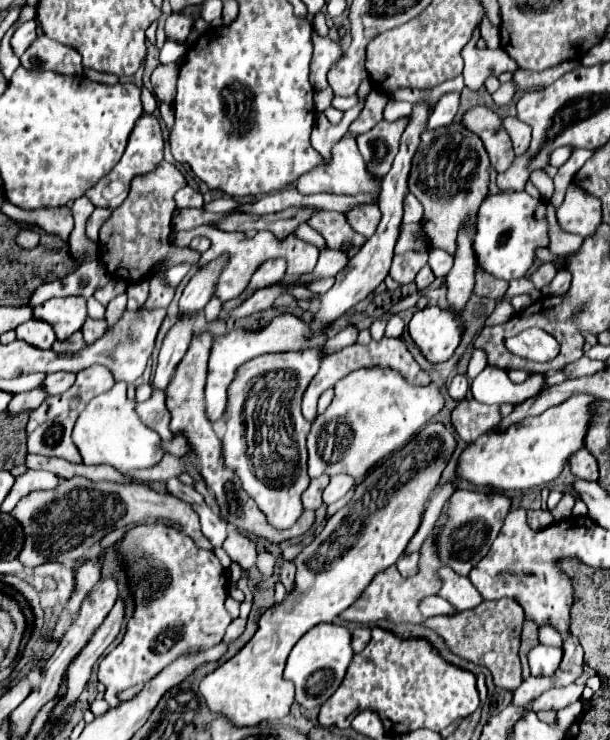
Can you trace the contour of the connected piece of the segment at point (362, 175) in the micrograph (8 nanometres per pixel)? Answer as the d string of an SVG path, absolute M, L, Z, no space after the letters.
M341 138L335 146L333 146L333 160L329 166L317 166L311 172L303 174L297 182L297 190L301 194L321 194L321 192L329 192L329 194L347 194L347 196L357 196L361 192L373 192L379 194L379 188L383 184L383 178L371 176L371 172L367 172L367 164L363 164L363 156L359 156L355 138Z

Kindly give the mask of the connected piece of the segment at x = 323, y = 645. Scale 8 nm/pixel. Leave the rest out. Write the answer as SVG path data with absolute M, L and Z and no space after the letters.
M317 624L315 628L311 628L291 650L289 658L287 658L287 666L285 666L285 678L291 680L295 684L295 702L299 702L301 708L315 708L321 706L327 698L331 698L335 694L335 690L339 688L339 684L345 678L345 672L353 660L355 652L351 648L351 632L349 628L341 626L341 624Z

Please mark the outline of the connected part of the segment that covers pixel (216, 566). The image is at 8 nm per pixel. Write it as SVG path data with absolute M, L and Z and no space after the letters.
M163 522L139 524L125 532L115 544L125 570L129 594L135 598L135 612L127 622L121 644L111 650L99 664L99 682L107 686L105 700L119 706L119 692L147 684L167 664L175 662L195 648L213 648L223 640L231 616L225 610L227 572L209 550L201 550L181 530Z

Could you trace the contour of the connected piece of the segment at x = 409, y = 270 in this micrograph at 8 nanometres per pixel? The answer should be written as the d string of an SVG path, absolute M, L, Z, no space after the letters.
M407 252L403 256L395 256L391 264L389 276L395 282L413 282L417 272L427 264L427 252Z

